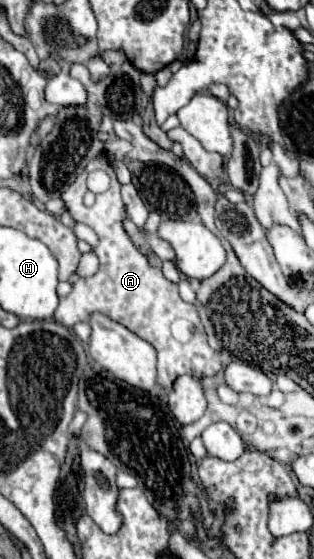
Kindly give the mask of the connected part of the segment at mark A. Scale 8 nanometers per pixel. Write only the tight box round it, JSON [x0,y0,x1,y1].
[53,153,221,389]

